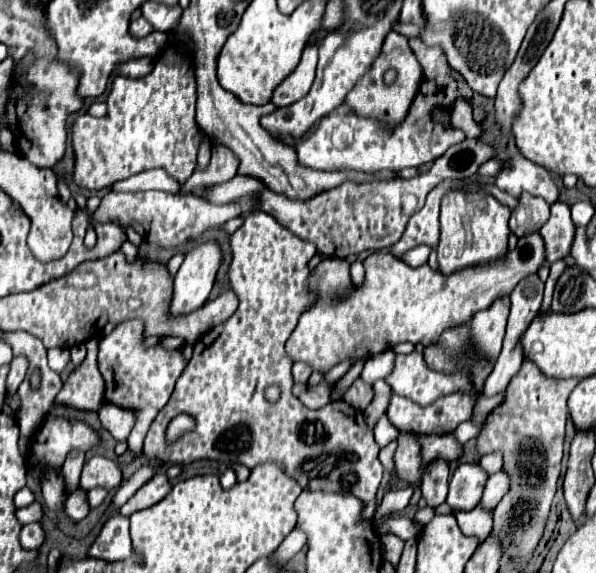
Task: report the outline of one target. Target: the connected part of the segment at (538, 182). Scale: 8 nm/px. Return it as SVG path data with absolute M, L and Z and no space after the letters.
M514 140L508 144L508 154L510 154L510 170L502 170L496 176L496 186L512 196L520 196L522 190L544 198L548 204L554 204L560 196L558 186L554 184L552 176L538 164L522 158L522 154L516 150Z

